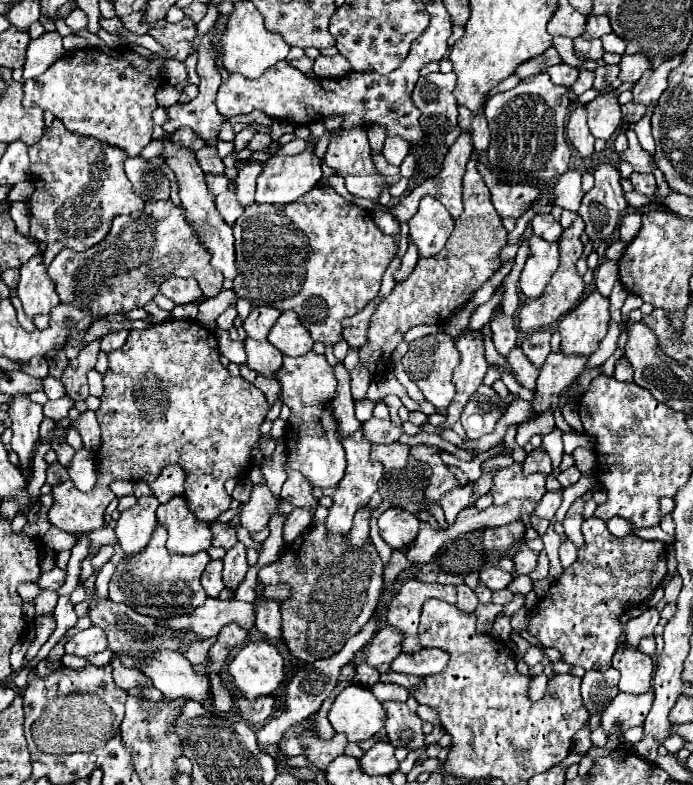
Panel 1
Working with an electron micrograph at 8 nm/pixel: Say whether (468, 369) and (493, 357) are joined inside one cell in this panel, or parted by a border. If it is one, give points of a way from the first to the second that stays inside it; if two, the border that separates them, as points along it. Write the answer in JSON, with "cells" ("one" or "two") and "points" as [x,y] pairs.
{"cells":"two","points":[[480,331],[483,335],[485,359],[490,367]]}

